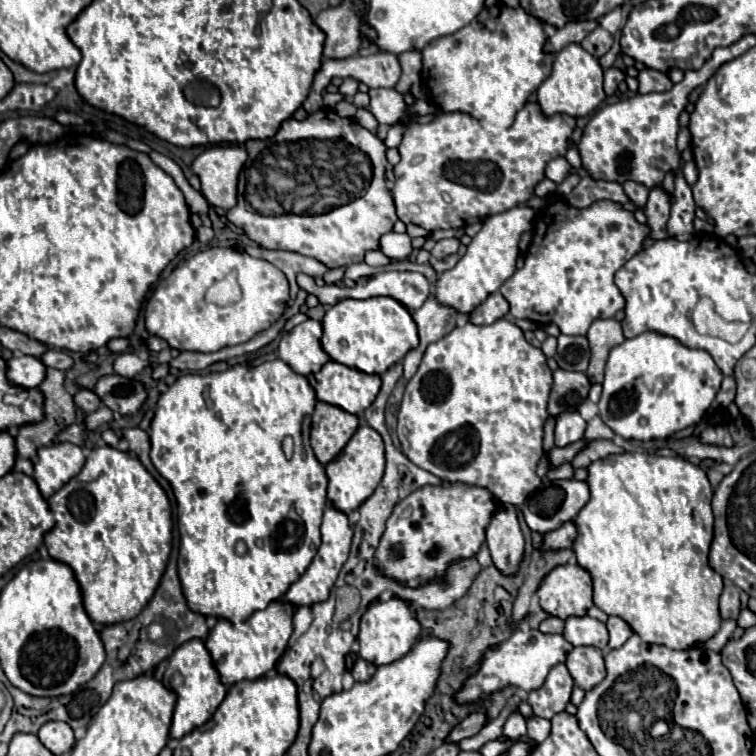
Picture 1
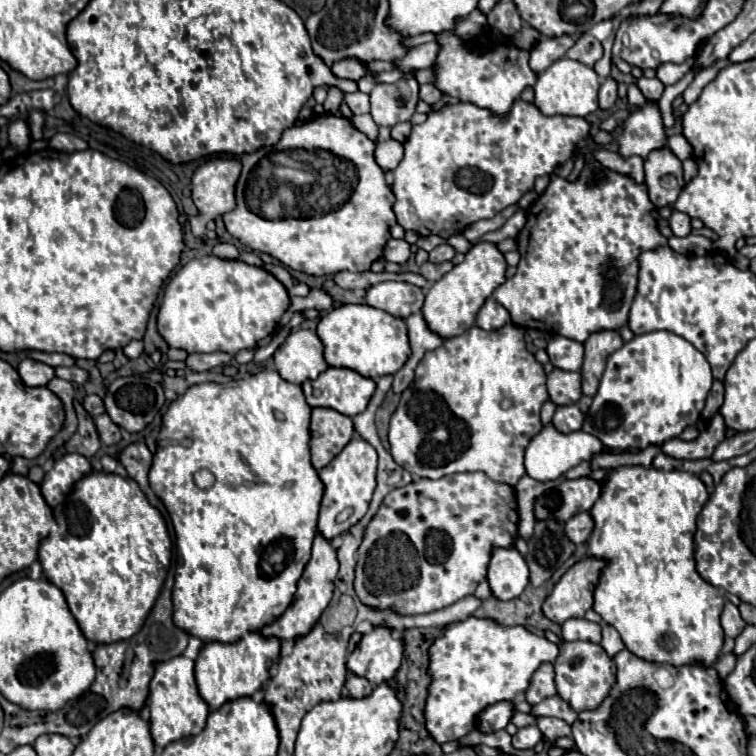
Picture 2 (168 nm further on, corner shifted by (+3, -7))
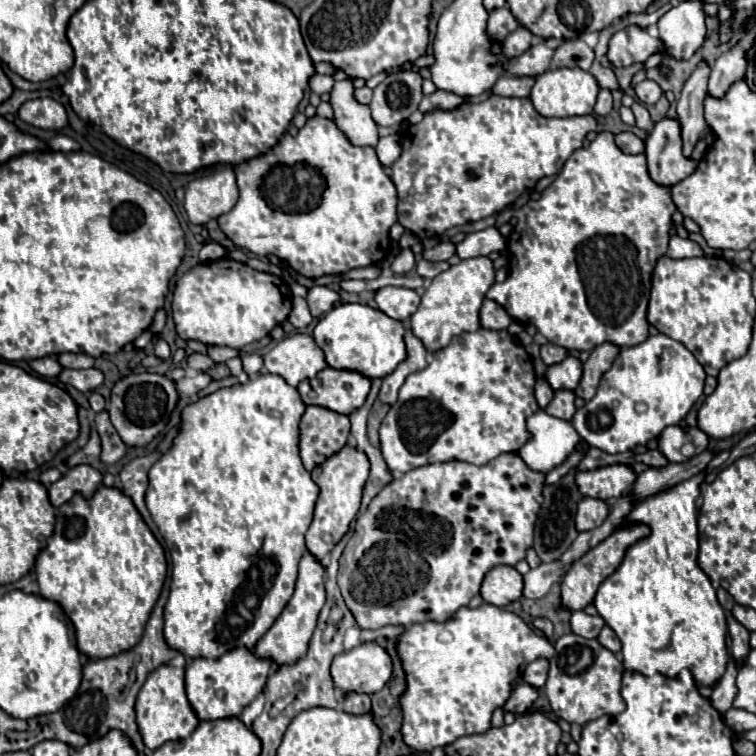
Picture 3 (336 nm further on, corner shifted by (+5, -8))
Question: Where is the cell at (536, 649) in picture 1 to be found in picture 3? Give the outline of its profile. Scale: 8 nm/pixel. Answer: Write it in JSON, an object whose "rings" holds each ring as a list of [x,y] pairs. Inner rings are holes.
{"rings":[[[483,604],[479,608],[459,608],[457,614],[445,622],[423,622],[423,624],[411,624],[397,640],[397,650],[401,652],[401,660],[403,660],[403,668],[405,668],[405,674],[407,674],[407,692],[405,696],[401,696],[401,708],[403,708],[403,736],[405,736],[405,742],[413,748],[413,750],[421,750],[421,752],[431,752],[433,748],[437,746],[449,746],[453,744],[457,738],[461,736],[467,736],[467,734],[483,734],[491,728],[491,716],[497,708],[501,708],[505,704],[505,700],[511,696],[511,690],[513,690],[513,682],[517,678],[523,676],[523,670],[527,664],[531,664],[533,660],[537,658],[551,658],[555,648],[553,644],[545,638],[545,636],[537,636],[519,616],[513,616],[513,612],[507,612],[507,610],[501,610],[497,606],[491,606],[491,604]]]}

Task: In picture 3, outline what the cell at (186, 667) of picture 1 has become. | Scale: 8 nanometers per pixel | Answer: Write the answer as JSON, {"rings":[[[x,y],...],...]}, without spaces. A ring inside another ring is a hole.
{"rings":[[[159,666],[153,670],[143,684],[139,696],[137,696],[137,724],[143,734],[143,742],[149,750],[157,750],[169,740],[183,740],[187,738],[199,724],[199,718],[195,710],[189,704],[187,692],[185,692],[185,668],[175,666]]]}

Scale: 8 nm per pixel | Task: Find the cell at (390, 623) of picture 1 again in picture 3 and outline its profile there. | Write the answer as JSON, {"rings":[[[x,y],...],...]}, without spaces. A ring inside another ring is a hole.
{"rings":[[[363,642],[333,658],[331,676],[345,692],[379,692],[391,678],[393,660],[377,642]]]}

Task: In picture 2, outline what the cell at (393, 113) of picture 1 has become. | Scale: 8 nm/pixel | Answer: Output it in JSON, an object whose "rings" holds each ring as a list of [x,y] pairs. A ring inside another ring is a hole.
{"rings":[[[401,77],[395,83],[375,83],[371,91],[371,117],[377,125],[393,127],[409,121],[419,101],[419,83],[415,77]]]}

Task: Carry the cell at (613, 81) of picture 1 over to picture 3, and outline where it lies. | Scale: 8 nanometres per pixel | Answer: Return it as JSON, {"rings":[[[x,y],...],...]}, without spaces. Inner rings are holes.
{"rings":[[[601,90],[599,96],[597,96],[597,104],[595,104],[595,114],[609,114],[613,108],[613,96],[611,96],[611,90]]]}

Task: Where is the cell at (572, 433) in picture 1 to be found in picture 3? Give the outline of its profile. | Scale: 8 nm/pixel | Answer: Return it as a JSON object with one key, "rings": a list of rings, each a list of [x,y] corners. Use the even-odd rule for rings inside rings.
{"rings":[[[555,392],[553,400],[545,408],[545,412],[549,416],[555,416],[555,418],[571,422],[571,418],[575,416],[575,404],[573,404],[573,400],[575,400],[573,392]]]}

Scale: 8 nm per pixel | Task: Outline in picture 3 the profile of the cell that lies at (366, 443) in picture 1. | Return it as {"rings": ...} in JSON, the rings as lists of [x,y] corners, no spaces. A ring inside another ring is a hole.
{"rings":[[[345,446],[337,454],[333,454],[331,458],[327,458],[323,464],[313,468],[311,478],[319,486],[321,494],[315,504],[315,516],[313,516],[313,522],[305,534],[305,540],[307,540],[307,550],[313,552],[313,556],[317,556],[321,560],[345,536],[345,532],[349,530],[349,524],[353,522],[353,518],[359,512],[363,488],[369,478],[369,458],[365,452]]]}

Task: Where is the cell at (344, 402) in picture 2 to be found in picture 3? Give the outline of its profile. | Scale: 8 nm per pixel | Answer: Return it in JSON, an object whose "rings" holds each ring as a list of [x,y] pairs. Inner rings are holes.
{"rings":[[[325,368],[315,378],[299,384],[299,394],[305,404],[317,404],[339,414],[351,414],[361,408],[371,382],[359,372]]]}

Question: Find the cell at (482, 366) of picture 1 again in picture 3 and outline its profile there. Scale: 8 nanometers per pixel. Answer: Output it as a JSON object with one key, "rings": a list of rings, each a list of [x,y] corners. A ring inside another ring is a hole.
{"rings":[[[485,330],[463,332],[451,340],[449,346],[433,352],[433,360],[427,368],[407,376],[401,386],[399,400],[391,406],[379,428],[381,452],[393,472],[409,472],[425,464],[461,460],[483,466],[489,460],[519,452],[519,448],[531,438],[527,430],[527,418],[533,416],[539,406],[533,394],[535,370],[529,354],[517,344],[507,330]]]}

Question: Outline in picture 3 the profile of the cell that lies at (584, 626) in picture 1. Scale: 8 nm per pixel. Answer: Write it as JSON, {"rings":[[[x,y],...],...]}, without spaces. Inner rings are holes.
{"rings":[[[573,612],[571,614],[571,630],[577,636],[597,638],[603,626],[605,626],[605,620],[601,616],[589,616],[585,612]]]}

